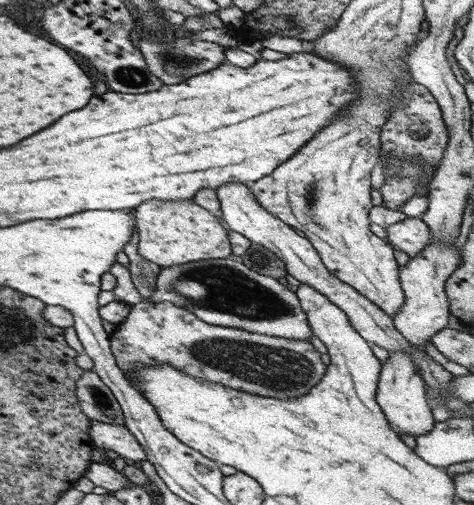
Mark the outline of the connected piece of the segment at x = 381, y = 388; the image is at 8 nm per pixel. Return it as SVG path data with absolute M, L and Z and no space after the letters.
M390 352L388 358L381 365L378 381L376 383L376 395L374 400L384 412L384 418L388 420L390 428L398 434L416 437L428 432L434 426L434 419L428 408L427 397L424 391L424 378L414 366L414 360L404 355L404 352Z

